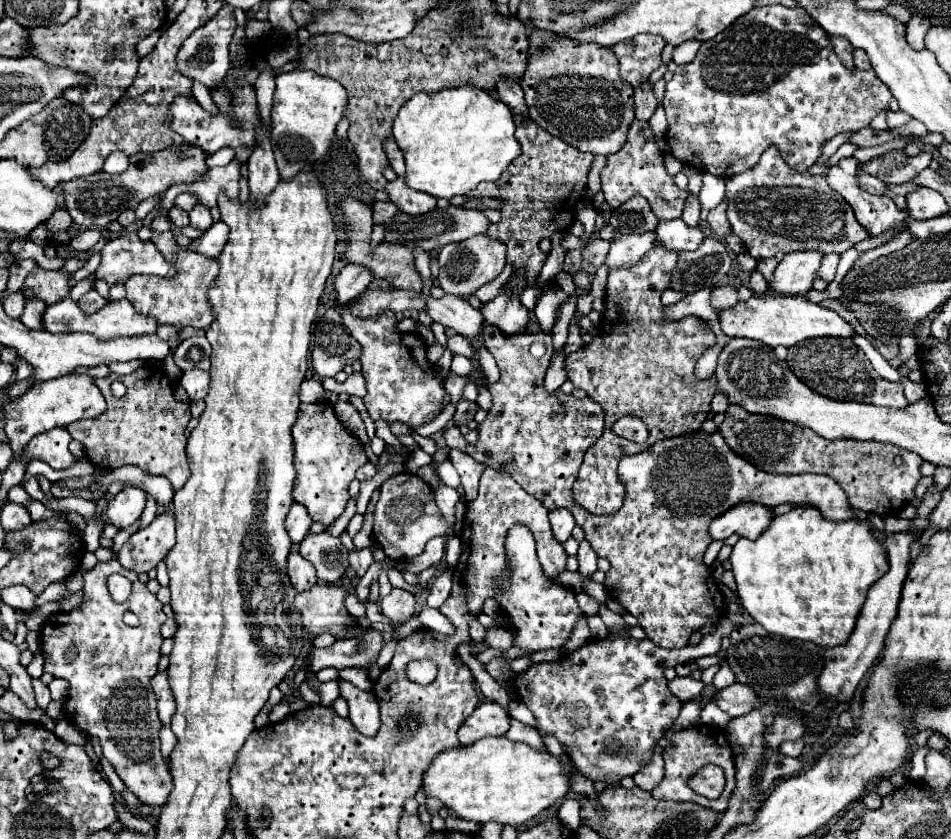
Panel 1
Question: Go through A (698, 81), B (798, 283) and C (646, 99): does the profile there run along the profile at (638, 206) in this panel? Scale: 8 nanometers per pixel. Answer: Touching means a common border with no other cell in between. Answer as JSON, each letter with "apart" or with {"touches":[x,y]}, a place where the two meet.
{"A":"apart","B":"apart","C":"apart"}

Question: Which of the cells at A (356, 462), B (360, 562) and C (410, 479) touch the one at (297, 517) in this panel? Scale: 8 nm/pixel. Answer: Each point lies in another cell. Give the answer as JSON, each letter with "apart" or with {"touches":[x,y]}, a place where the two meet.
{"A":{"touches":[307,510]},"B":"apart","C":"apart"}

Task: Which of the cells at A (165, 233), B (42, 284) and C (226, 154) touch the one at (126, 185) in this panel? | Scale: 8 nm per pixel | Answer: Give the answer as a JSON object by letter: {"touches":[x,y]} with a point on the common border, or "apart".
{"A":"apart","B":"apart","C":{"touches":[206,164]}}

